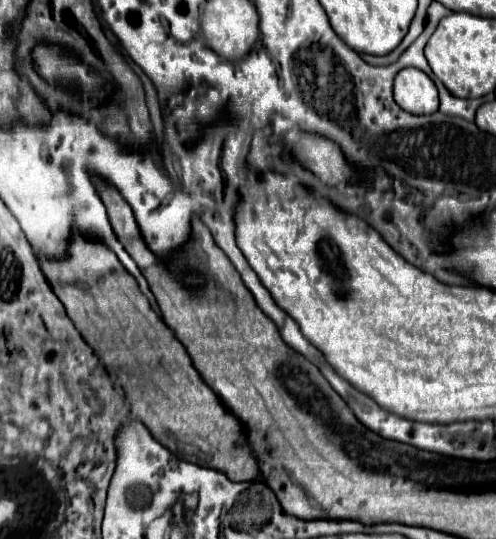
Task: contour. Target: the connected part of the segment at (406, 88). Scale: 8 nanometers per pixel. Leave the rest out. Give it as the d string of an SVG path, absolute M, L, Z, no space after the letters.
M406 67L394 79L394 101L412 115L436 113L438 89L424 71Z

